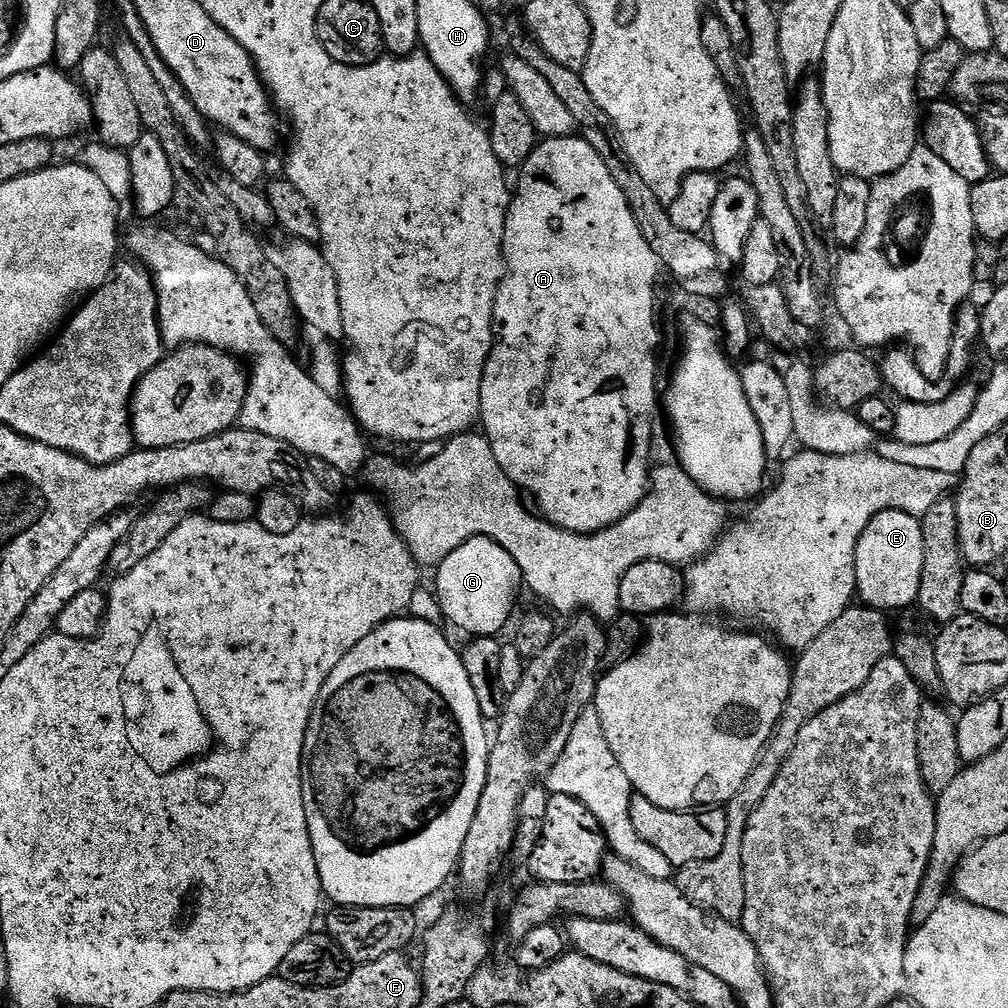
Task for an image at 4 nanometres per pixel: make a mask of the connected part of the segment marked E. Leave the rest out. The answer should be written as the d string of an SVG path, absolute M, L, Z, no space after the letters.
M886 510L866 526L856 551L856 591L861 605L877 610L908 608L920 598L926 566L924 525L905 512Z

